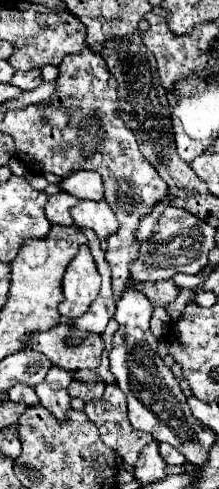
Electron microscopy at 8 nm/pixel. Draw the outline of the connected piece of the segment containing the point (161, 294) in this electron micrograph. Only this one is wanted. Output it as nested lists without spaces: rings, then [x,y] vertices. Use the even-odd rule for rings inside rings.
[[[164,280],[164,282],[144,282],[138,288],[144,290],[144,294],[150,298],[152,304],[160,304],[160,306],[166,306],[178,294],[178,286],[172,280]]]

